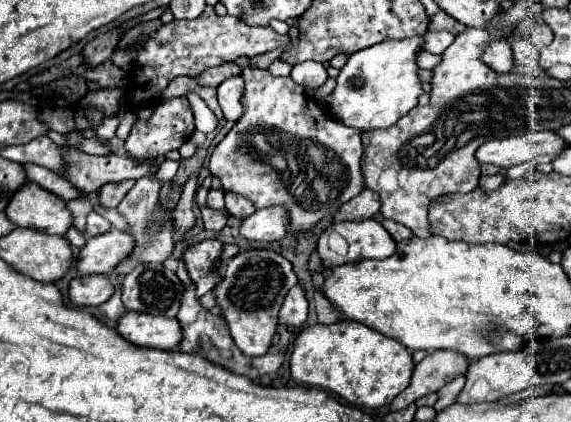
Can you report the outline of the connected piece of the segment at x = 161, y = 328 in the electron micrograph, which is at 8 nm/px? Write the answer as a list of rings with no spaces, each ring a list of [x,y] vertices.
[[[126,312],[116,326],[118,334],[136,346],[176,350],[182,340],[182,328],[176,318]]]

